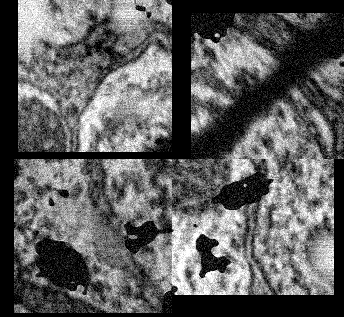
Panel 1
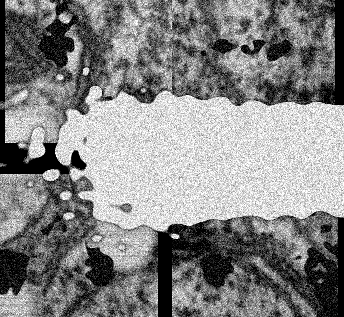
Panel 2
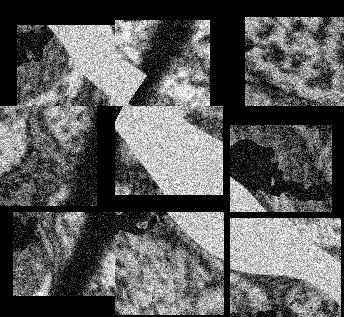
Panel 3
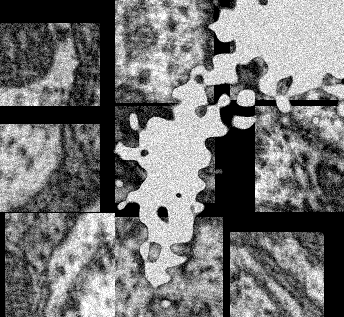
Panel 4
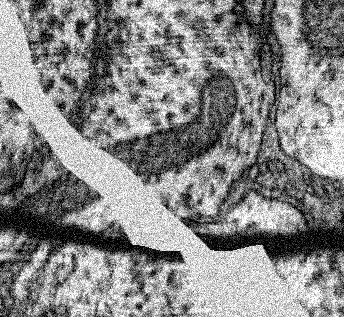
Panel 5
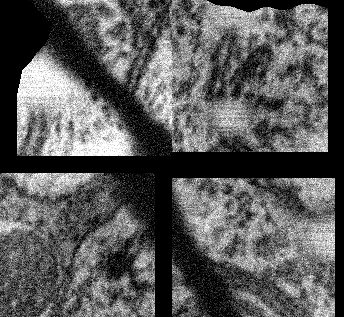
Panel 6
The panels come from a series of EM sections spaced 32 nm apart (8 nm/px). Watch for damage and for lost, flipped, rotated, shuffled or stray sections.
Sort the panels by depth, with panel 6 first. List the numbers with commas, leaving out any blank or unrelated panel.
6, 4, 3, 2, 5, 1

